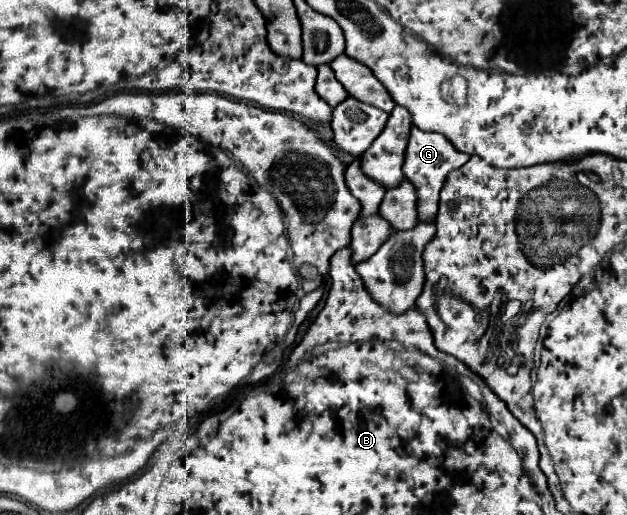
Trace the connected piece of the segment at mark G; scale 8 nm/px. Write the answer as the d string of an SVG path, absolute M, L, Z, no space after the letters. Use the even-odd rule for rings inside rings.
M412 129L410 131L410 139L408 139L408 147L406 147L406 155L404 155L404 177L414 185L416 189L416 209L418 209L418 217L420 221L432 221L438 209L438 197L440 197L440 189L448 177L450 171L462 167L470 157L456 151L452 147L452 143L440 135L440 133L426 133L420 129Z

